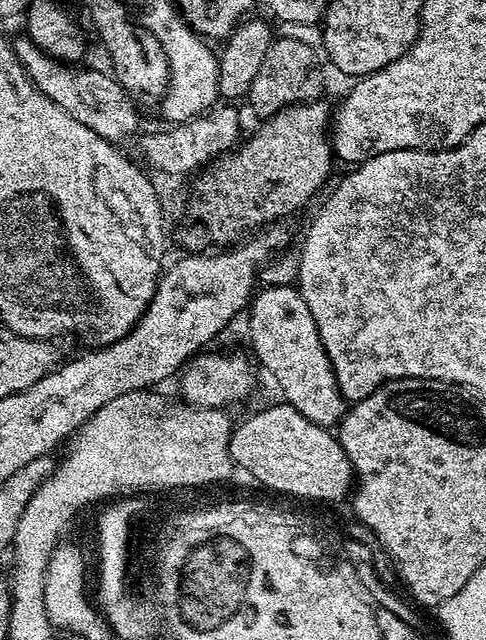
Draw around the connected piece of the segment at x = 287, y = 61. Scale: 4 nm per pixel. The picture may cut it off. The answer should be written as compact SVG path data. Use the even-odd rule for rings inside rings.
M282 36L270 45L264 63L252 81L248 103L258 116L269 118L280 110L291 108L293 104L309 104L317 100L322 92L322 68L318 65L319 53L304 42L296 42L296 38Z

